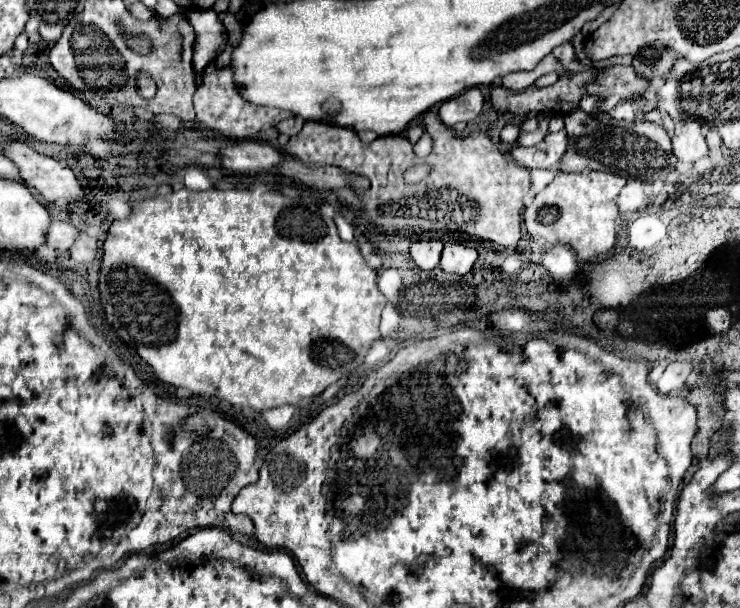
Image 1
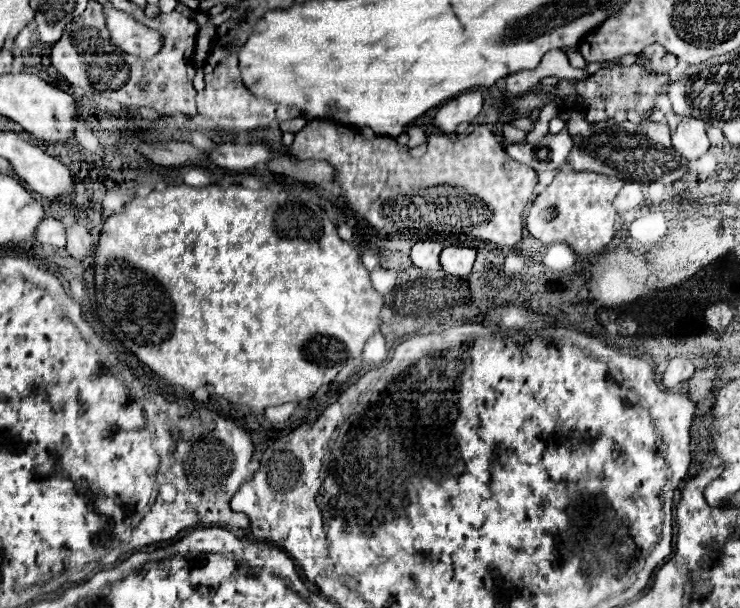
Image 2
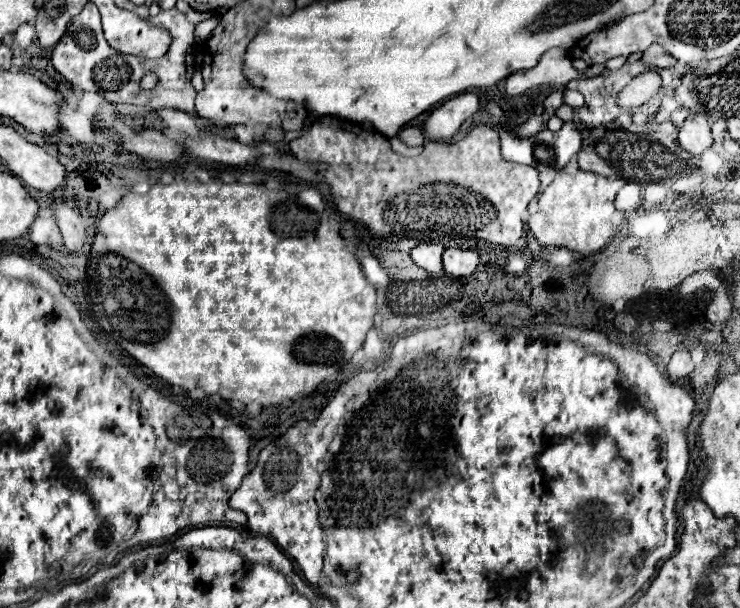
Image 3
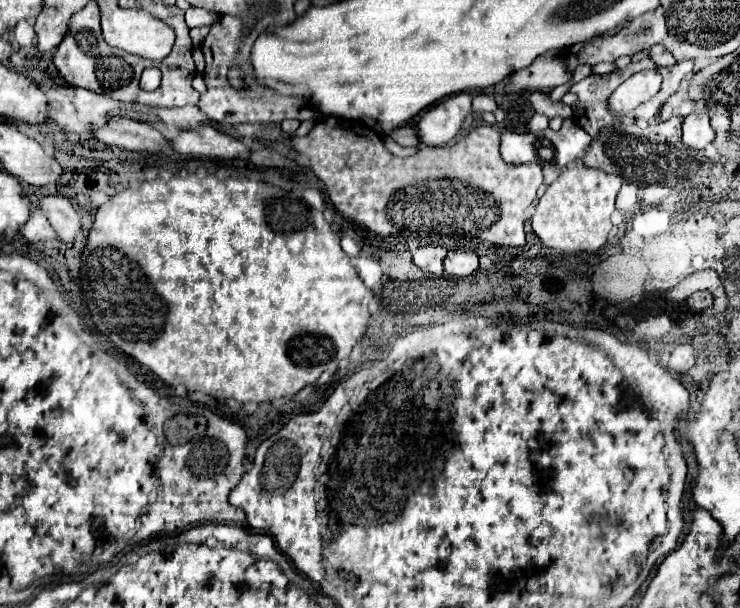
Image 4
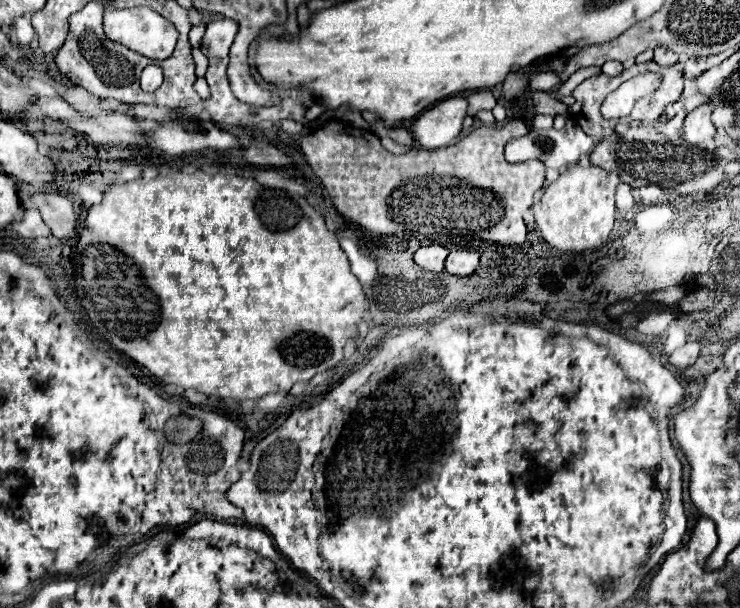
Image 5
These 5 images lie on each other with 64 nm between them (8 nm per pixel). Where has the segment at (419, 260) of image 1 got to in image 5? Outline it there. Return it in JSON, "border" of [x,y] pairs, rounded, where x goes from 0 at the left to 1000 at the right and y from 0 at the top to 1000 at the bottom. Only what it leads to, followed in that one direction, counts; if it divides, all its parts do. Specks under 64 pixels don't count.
{"border":[[[576,405],[576,408],[568,408],[562,418],[559,418],[559,431],[565,438],[570,438],[573,444],[578,447],[597,447],[600,444],[600,428],[605,421],[605,411],[603,408],[595,408],[595,405]]]}

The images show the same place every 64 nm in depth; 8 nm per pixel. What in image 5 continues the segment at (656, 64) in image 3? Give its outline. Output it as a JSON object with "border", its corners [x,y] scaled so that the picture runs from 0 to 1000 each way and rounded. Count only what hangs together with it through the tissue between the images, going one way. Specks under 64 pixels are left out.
{"border":[[[889,76],[889,79],[884,79],[884,102],[892,105],[892,109],[908,109],[908,105],[916,102],[916,92],[908,82]]]}

